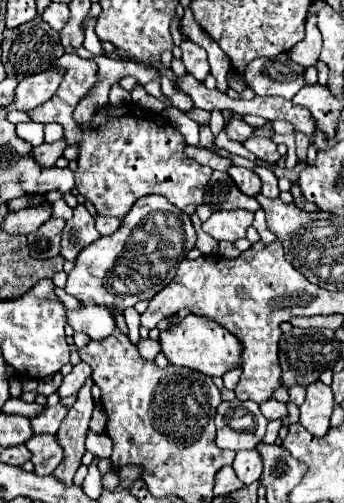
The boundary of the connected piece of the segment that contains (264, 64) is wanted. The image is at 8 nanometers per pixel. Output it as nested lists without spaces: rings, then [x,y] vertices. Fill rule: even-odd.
[[[281,53],[273,59],[259,57],[253,59],[247,65],[245,77],[239,73],[233,73],[237,79],[241,79],[249,89],[253,89],[257,95],[279,95],[285,99],[293,99],[293,95],[307,85],[305,81],[305,67],[293,63],[287,53]]]

